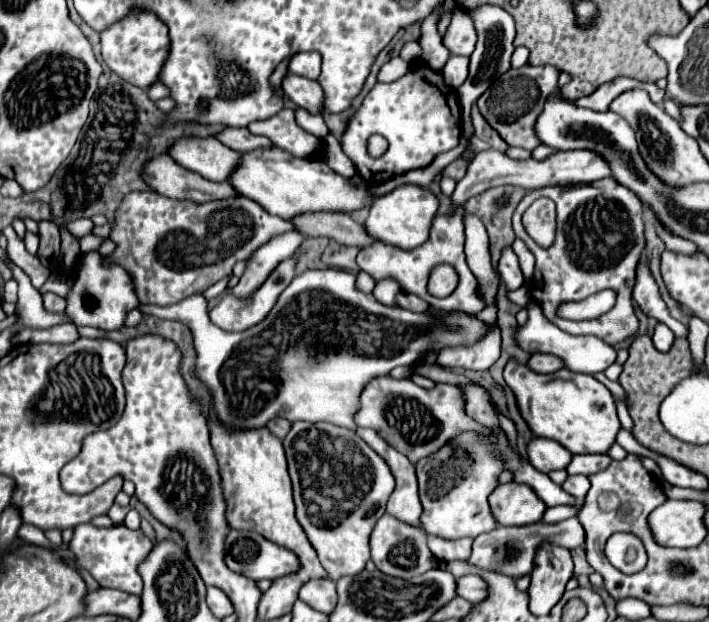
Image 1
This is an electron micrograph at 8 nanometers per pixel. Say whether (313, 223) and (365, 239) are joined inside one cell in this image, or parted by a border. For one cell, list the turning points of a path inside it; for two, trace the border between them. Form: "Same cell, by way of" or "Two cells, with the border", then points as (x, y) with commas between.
Same cell, by way of (339, 233)

